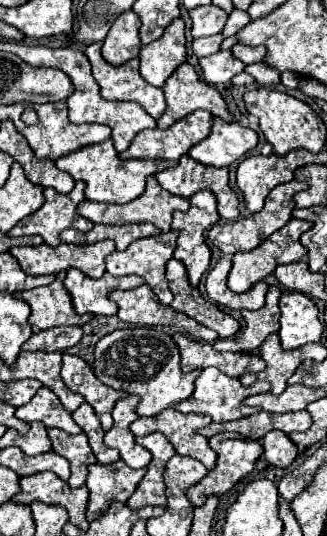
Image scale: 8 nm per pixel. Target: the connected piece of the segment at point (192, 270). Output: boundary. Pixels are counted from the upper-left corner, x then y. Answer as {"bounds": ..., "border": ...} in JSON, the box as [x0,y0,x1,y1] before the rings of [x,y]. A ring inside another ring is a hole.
{"bounds":[171,191,219,287],"border":[[[199,191],[189,201],[191,201],[191,209],[187,213],[173,213],[173,223],[171,225],[173,225],[173,229],[179,231],[177,249],[175,249],[173,257],[187,267],[187,275],[189,275],[191,287],[197,287],[201,277],[207,273],[209,263],[211,263],[211,251],[209,251],[203,235],[205,235],[207,229],[211,229],[215,223],[219,223],[219,213],[217,213],[215,195],[211,191]]]}

